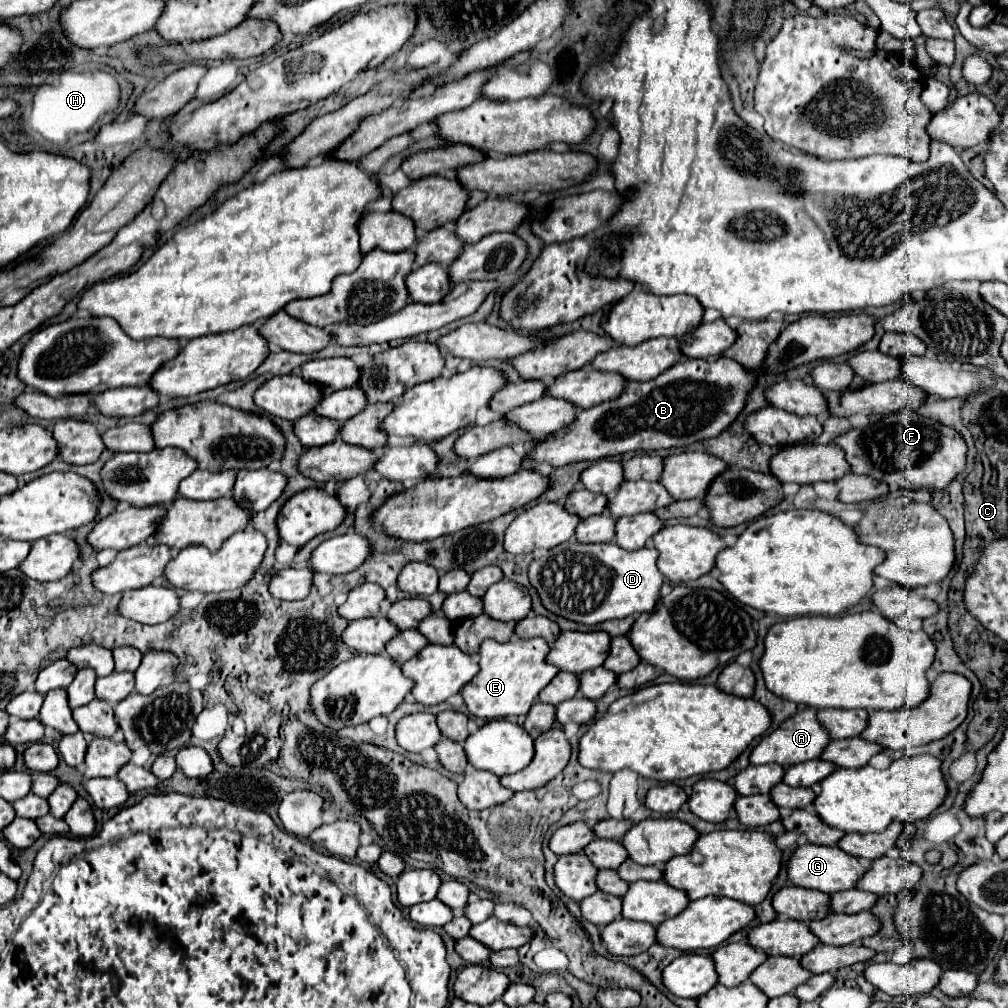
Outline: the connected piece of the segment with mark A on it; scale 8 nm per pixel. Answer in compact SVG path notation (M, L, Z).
M804 708L804 710L796 712L790 720L782 722L780 728L776 728L774 732L770 732L768 736L762 738L762 742L750 754L750 764L776 762L776 764L782 764L784 768L790 768L790 766L794 766L798 762L820 758L820 754L828 746L828 742L830 742L830 736L828 736L826 728L818 720L818 710Z

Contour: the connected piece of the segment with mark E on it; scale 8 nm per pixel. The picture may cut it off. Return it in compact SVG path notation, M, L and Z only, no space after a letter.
M516 638L510 642L496 642L496 640L484 640L480 646L480 672L462 688L464 702L468 710L478 716L478 718L506 718L506 716L520 716L530 710L534 700L538 698L540 690L550 684L550 680L560 672L558 666L552 666L546 662L546 656L550 652L550 646L542 638L532 638L532 640L522 640Z

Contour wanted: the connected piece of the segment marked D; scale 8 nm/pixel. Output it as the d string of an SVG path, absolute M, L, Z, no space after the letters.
M576 540L540 552L530 564L528 576L538 590L542 604L568 620L580 624L598 624L612 618L638 616L652 612L660 600L664 576L656 566L658 550L648 546L642 550L624 550L618 544L582 544Z

